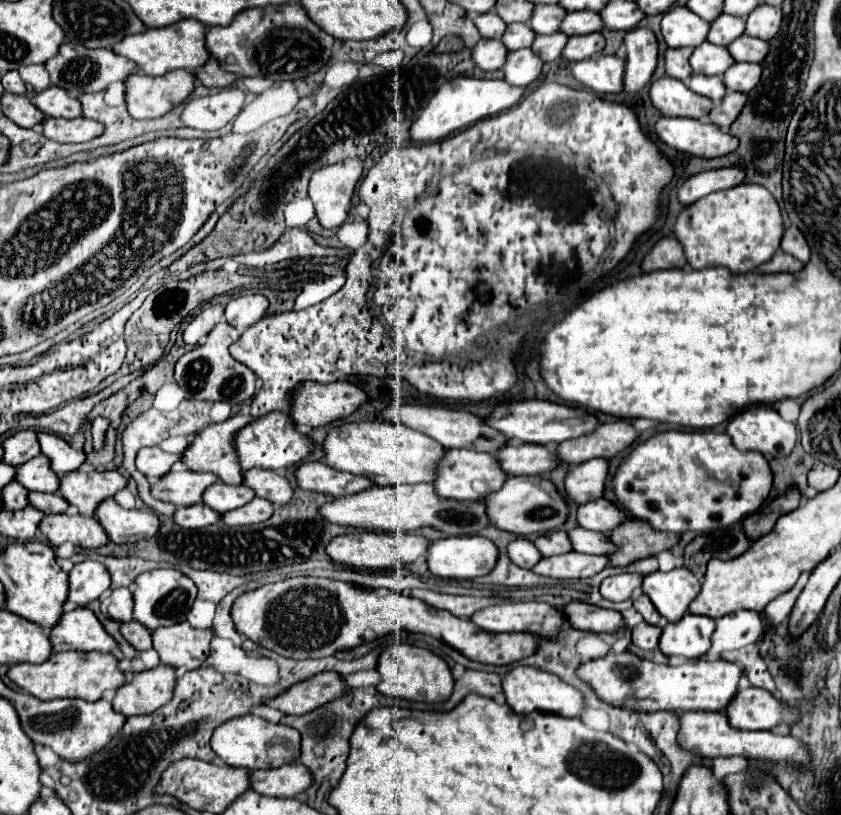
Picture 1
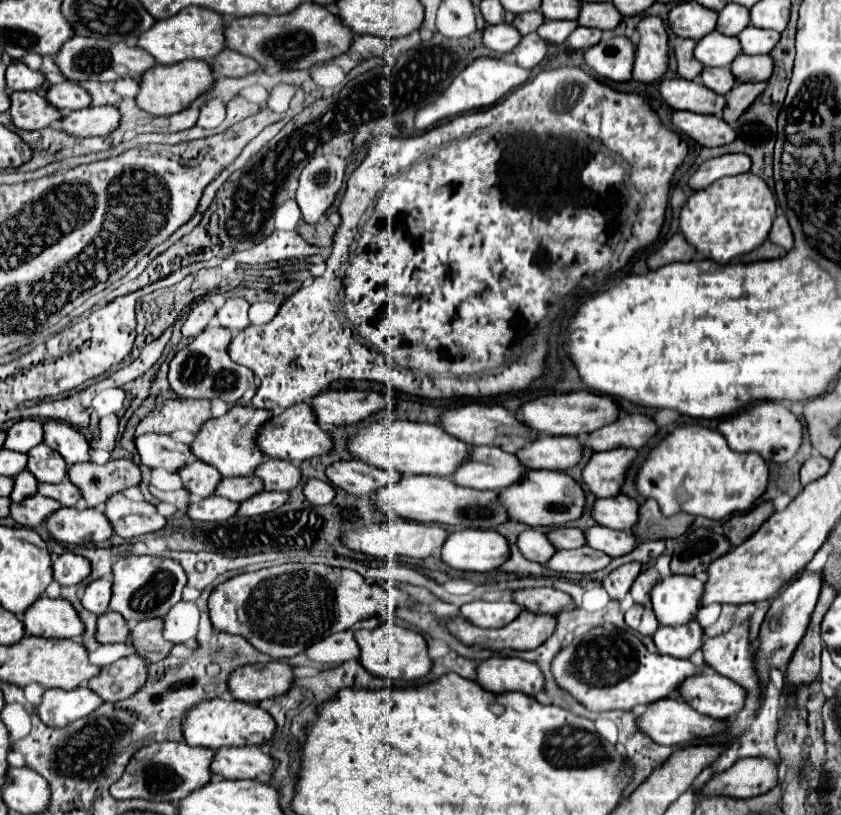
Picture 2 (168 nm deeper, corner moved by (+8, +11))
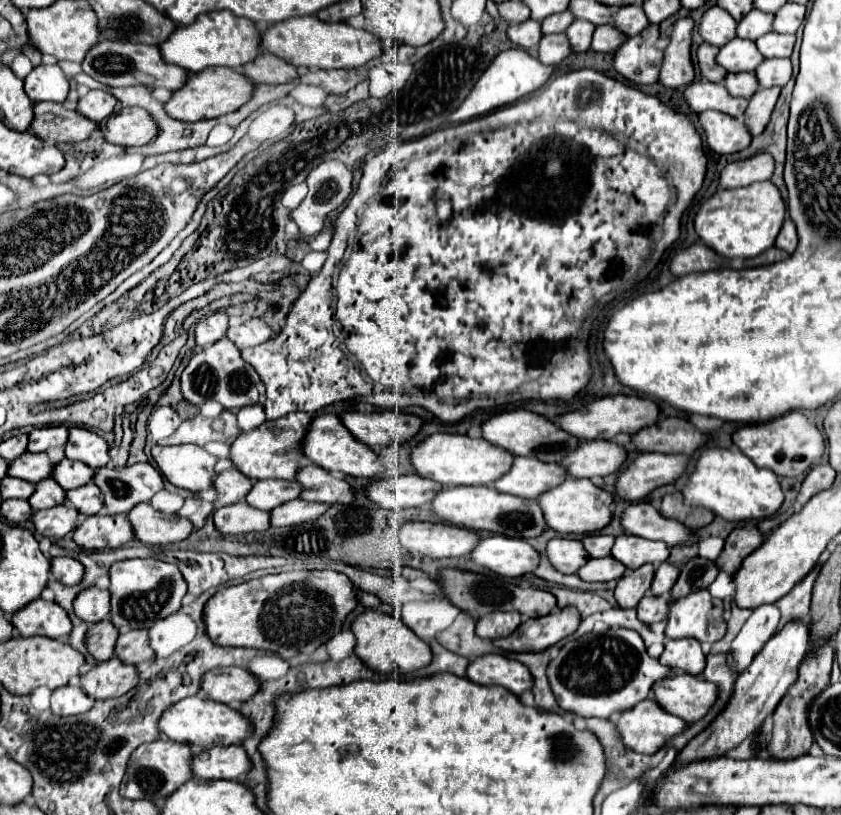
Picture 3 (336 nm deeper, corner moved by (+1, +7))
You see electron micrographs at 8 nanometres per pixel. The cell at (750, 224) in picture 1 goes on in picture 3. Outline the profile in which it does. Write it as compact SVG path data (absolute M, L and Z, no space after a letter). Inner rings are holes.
M771 181L753 183L739 189L721 189L709 197L695 215L697 235L721 257L749 259L773 247L785 221L785 201Z

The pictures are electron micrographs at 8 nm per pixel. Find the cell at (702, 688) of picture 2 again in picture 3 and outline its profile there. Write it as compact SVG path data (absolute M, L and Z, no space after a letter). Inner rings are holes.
M671 673L653 685L653 697L687 723L699 721L717 699L717 685L689 673Z

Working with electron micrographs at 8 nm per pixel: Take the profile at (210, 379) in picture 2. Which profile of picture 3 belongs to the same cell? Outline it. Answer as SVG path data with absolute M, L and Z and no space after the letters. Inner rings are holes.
M223 337L221 341L213 343L211 347L195 353L189 361L189 365L183 369L181 373L181 393L183 397L193 403L193 405L201 405L203 401L219 401L225 409L241 409L247 405L255 405L259 399L259 375L257 371L245 363L241 359L239 349L227 339Z

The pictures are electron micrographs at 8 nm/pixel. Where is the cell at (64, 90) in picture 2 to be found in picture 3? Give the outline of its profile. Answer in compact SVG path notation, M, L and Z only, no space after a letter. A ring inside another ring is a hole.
M89 91L85 97L79 99L79 105L77 105L77 111L81 115L85 115L87 119L91 121L103 121L105 117L109 117L115 109L117 101L111 93L105 93L105 91Z

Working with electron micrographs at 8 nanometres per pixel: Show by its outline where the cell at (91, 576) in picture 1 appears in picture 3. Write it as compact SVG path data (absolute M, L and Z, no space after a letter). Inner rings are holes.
M53 557L49 571L63 585L77 585L85 573L83 565L71 557Z

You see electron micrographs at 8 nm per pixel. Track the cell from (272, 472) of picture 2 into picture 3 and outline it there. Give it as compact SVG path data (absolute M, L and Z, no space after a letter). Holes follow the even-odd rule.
M307 465L299 469L295 477L305 491L301 493L303 499L307 501L321 501L321 503L341 503L341 505L351 505L355 501L355 491L353 487L343 481L333 477L329 471L325 471L319 465Z

